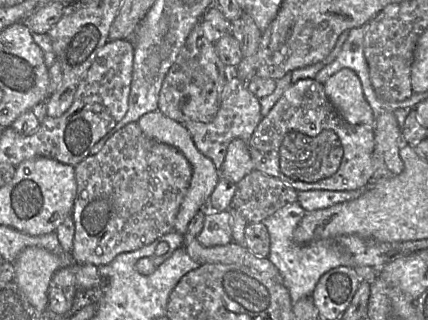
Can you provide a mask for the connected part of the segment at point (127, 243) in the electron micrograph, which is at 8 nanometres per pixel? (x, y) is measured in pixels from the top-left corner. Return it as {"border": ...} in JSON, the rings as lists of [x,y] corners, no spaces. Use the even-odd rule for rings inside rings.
{"border":[[[137,122],[115,132],[95,155],[89,155],[75,168],[77,185],[73,205],[75,234],[71,257],[74,263],[102,266],[118,254],[137,250],[174,231],[181,202],[187,192],[192,167],[175,147],[147,137]]]}

